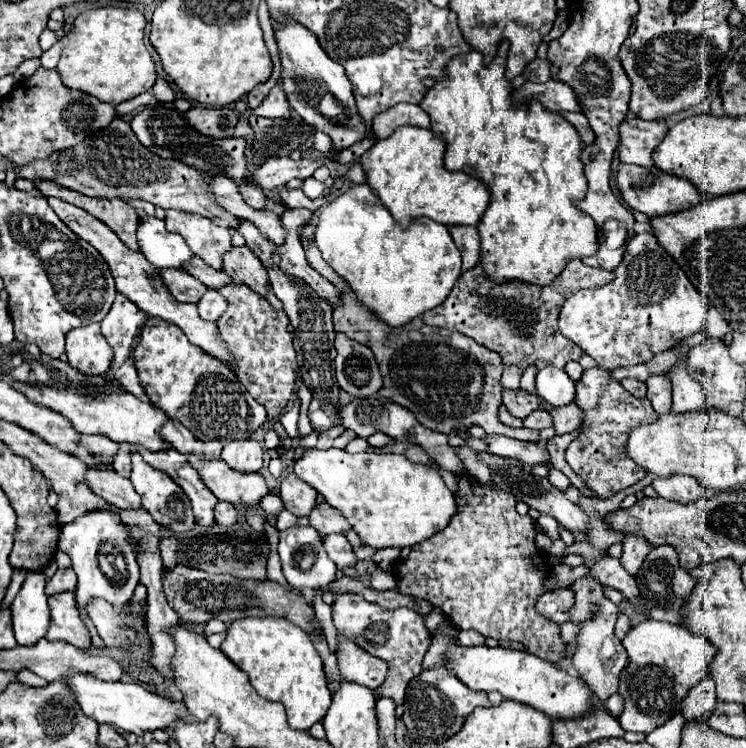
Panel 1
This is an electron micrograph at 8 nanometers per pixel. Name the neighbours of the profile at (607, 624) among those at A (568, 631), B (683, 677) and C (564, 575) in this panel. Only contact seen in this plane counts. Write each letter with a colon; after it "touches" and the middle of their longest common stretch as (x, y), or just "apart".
A: touches (578, 629)
B: touches (624, 666)
C: touches (578, 578)

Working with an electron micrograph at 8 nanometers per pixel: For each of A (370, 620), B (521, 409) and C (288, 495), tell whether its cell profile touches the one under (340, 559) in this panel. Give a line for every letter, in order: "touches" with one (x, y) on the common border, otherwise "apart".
A: apart
B: apart
C: apart

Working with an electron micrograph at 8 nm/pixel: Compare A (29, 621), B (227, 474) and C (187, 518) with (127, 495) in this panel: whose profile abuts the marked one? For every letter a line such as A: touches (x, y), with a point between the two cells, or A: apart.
A: apart
B: apart
C: touches (136, 492)

